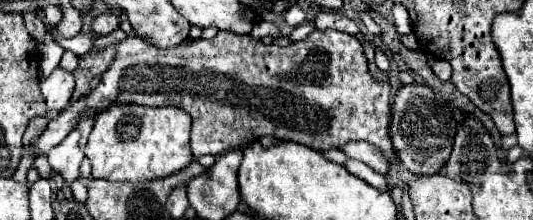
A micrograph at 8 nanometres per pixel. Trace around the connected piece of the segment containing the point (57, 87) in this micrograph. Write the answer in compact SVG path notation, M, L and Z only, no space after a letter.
M55 67L53 73L41 81L41 93L51 111L63 111L71 101L73 89L75 89L73 73L61 67Z

